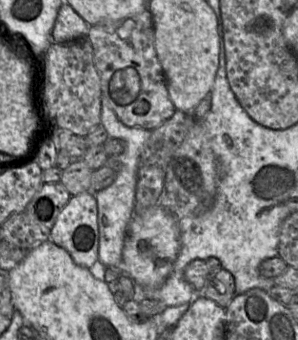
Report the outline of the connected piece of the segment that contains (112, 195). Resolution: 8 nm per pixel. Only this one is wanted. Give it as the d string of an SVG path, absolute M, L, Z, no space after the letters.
M101 93L100 124L105 128L108 137L119 138L124 141L124 151L122 153L121 168L118 171L115 180L109 186L94 194L97 201L97 210L98 210L98 227L99 227L98 261L100 261L105 266L119 266L122 262L122 250L124 246L125 237L127 234L127 229L133 218L133 215L135 214L135 195L136 195L137 174L138 174L140 156L146 141L149 139L151 135L152 130L140 127L129 127L123 124L118 119L114 111L107 105L106 101L102 99L102 93Z

